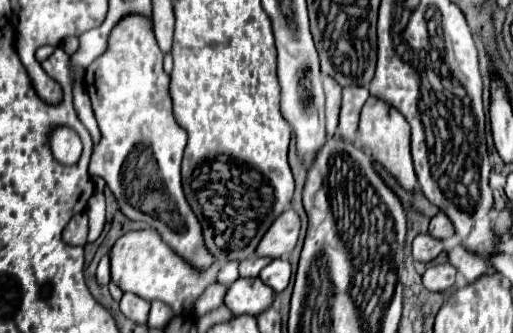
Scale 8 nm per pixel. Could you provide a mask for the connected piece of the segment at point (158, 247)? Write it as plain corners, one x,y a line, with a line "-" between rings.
143,229
143,231
129,231
119,237
111,249
111,281
121,291
131,291
147,301
163,301
167,303
175,315
193,315
193,303
205,291
207,285
217,281
219,263
209,267
207,271
195,271
189,263
169,249
157,231

